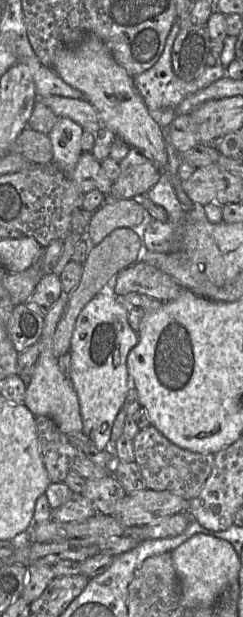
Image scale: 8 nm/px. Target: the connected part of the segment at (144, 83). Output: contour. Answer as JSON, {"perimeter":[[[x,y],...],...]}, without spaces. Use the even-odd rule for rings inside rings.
{"perimeter":[[[176,21],[166,38],[163,52],[157,62],[148,70],[133,77],[134,85],[142,96],[150,113],[153,113],[163,107],[176,108],[188,95],[193,94],[210,85],[214,81],[226,76],[226,67],[222,66],[221,63],[217,63],[214,66],[206,66],[203,72],[192,81],[185,81],[177,77],[172,68],[171,52],[174,40],[179,30],[180,25]]]}

